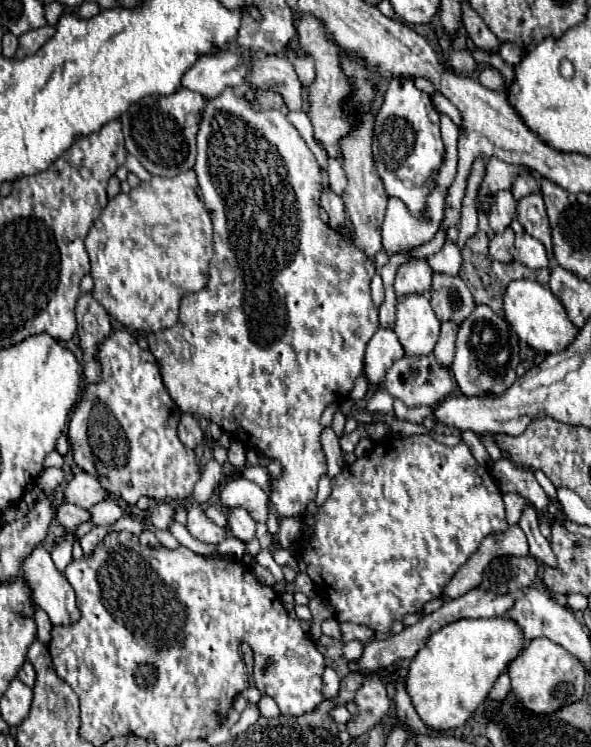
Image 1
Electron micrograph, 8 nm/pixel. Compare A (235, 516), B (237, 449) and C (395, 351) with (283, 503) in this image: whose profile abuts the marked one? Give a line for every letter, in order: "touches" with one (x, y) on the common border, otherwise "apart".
A: apart
B: touches (241, 441)
C: touches (365, 349)

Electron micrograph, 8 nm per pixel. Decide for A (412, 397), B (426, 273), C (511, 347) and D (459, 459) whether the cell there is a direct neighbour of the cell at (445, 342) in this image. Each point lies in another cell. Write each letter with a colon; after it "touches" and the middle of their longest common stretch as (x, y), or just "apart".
A: touches (438, 362)
B: apart
C: touches (455, 347)
D: apart

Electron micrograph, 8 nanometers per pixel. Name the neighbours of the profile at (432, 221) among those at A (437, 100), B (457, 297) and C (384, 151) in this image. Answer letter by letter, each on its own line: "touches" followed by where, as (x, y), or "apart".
A: touches (450, 119)
B: apart
C: touches (433, 177)

